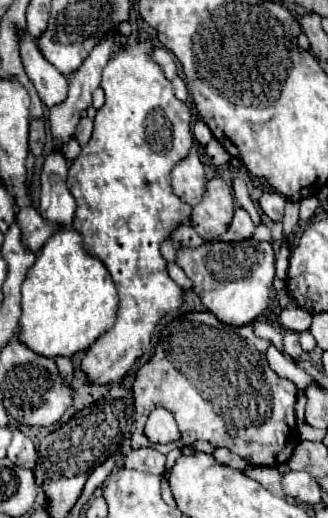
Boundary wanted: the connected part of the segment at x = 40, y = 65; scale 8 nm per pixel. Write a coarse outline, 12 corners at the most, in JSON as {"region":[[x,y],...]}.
{"region":[[22,34],[26,74],[46,106],[62,104],[66,78]]}

